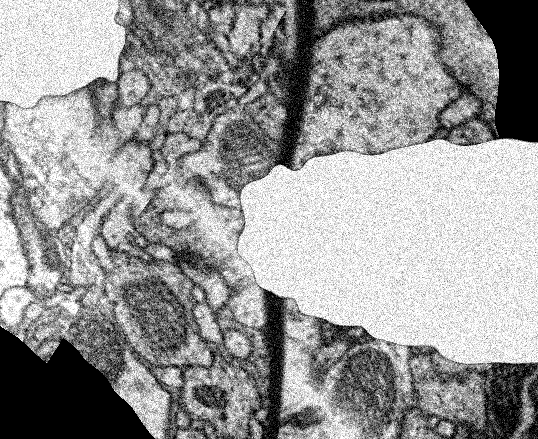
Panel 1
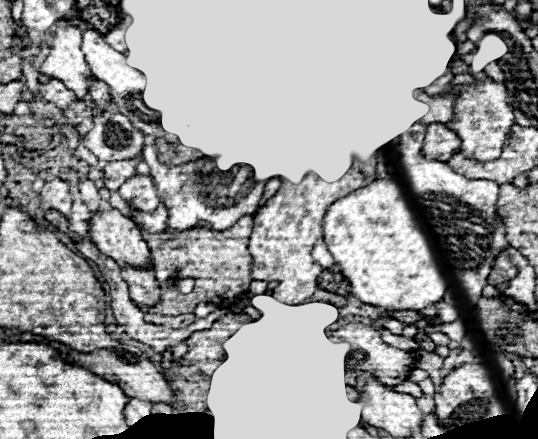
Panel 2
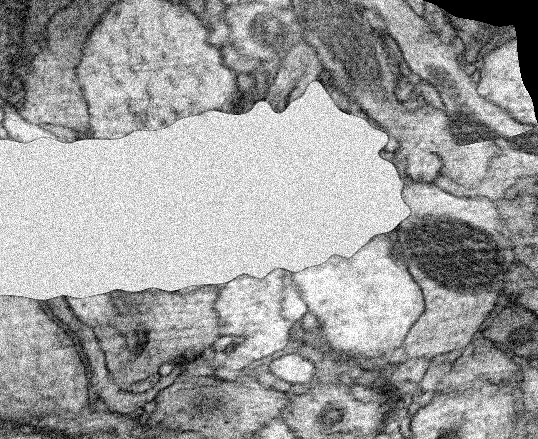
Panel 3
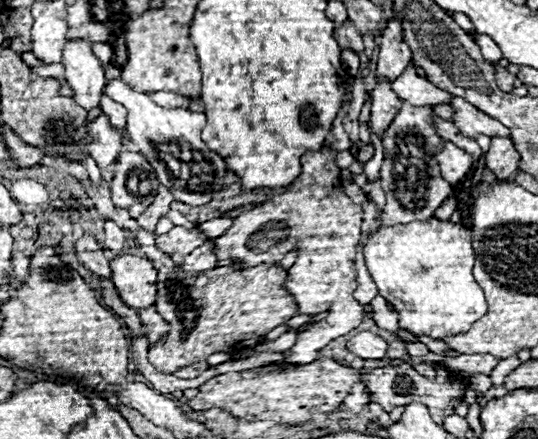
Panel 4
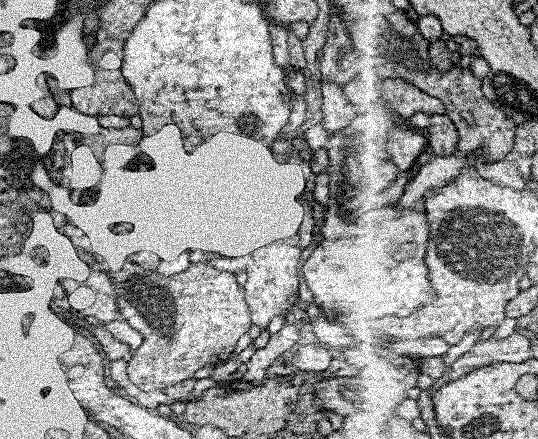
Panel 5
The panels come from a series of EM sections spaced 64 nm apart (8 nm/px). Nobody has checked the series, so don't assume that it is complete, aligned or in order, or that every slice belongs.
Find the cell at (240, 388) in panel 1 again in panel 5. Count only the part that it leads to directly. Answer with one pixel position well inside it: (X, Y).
(388, 374)

